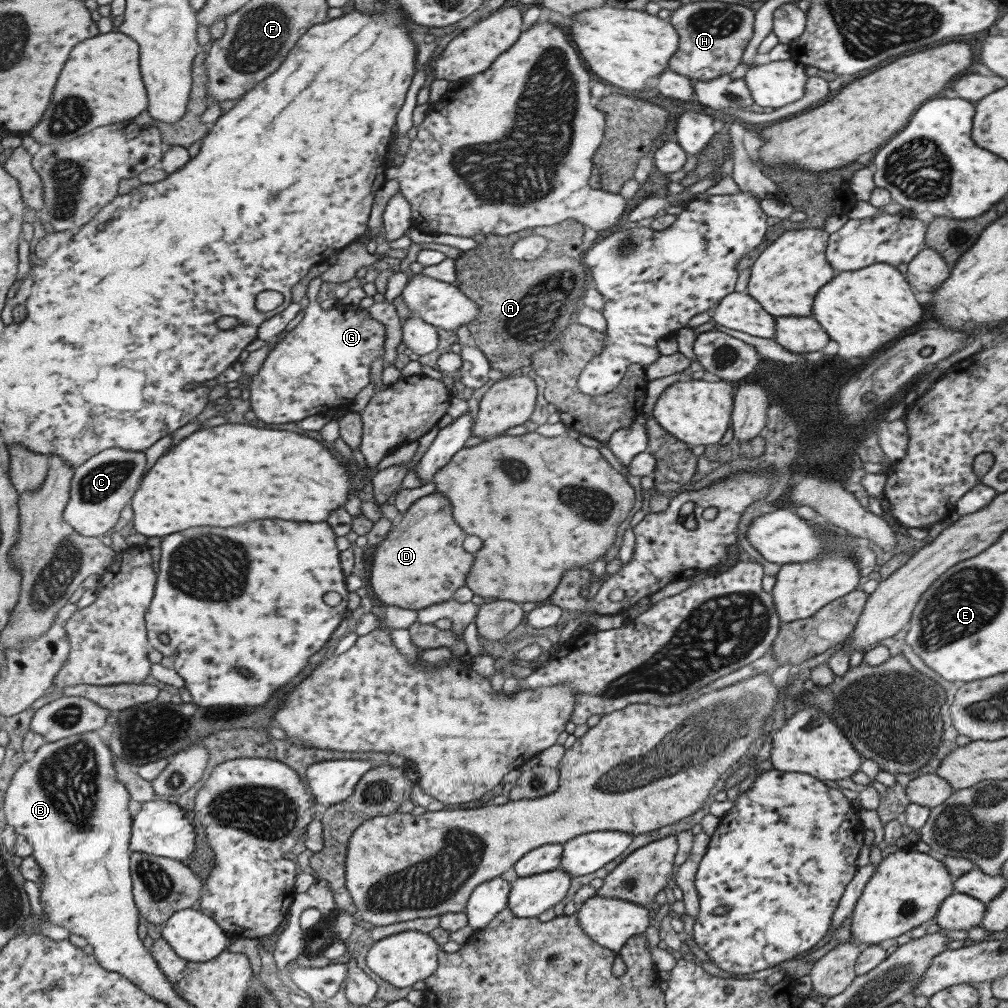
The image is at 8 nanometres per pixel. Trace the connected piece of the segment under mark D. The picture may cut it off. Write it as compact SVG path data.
M434 491L419 498L375 547L368 582L375 598L384 606L416 611L448 601L457 588L465 585L465 574L473 562L473 556L461 548L463 540L465 532L453 522L443 494Z

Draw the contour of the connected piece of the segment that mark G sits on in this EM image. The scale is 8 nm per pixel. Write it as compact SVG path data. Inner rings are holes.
M320 276L308 283L305 296L308 304L303 310L303 317L297 325L286 333L267 353L259 370L251 379L249 390L249 409L256 418L265 424L285 424L299 421L312 414L330 413L341 410L350 404L353 397L370 381L370 364L382 358L385 344L385 329L365 308L351 307L336 303L331 309L321 309L315 298L321 285Z

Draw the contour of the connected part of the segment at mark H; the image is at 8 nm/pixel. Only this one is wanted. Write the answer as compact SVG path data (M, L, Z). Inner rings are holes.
M697 1L678 6L670 12L666 21L671 24L679 39L666 68L693 82L707 82L731 73L741 62L744 48L753 34L754 12L733 3Z

